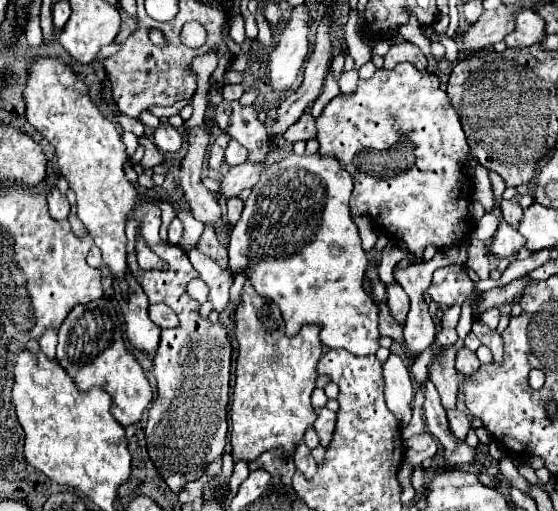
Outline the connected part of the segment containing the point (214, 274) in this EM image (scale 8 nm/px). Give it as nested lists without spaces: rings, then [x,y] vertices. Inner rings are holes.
[[[196,245],[188,251],[188,257],[194,269],[200,273],[200,279],[210,287],[210,301],[214,303],[214,309],[218,313],[224,313],[228,305],[230,285],[234,281],[234,277],[230,277],[230,269],[222,269],[216,261],[202,255]]]

